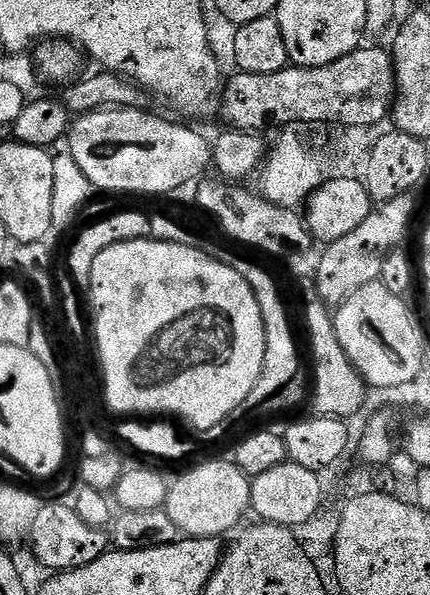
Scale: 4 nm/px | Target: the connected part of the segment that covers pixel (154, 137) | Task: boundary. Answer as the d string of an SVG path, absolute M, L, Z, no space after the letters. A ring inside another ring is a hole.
M113 108L94 110L90 114L79 115L71 123L66 135L67 149L82 172L92 182L97 191L121 190L124 194L172 194L183 188L187 182L195 183L213 165L212 146L196 130L167 122L156 114L147 114L144 108Z

